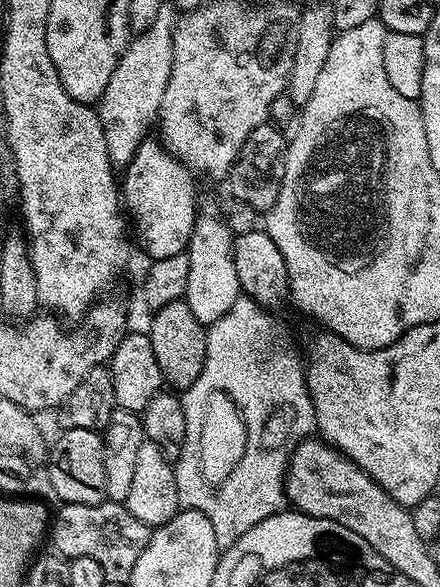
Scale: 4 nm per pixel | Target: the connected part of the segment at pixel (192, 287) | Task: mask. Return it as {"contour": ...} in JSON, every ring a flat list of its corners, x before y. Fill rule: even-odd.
{"contour":[[207,205,204,209,202,206,185,241,185,251,189,255,189,283,185,283,185,299,189,303,189,311,197,315,204,327,221,319,221,315,225,315,225,311,229,311,241,296,233,234,220,213,220,206,219,209,215,205]]}

